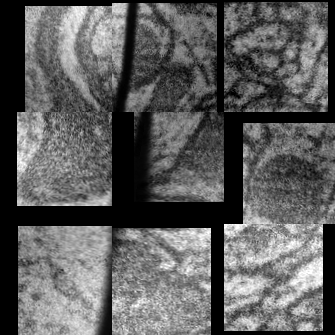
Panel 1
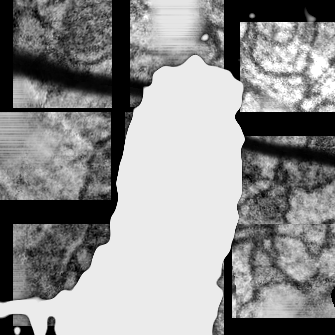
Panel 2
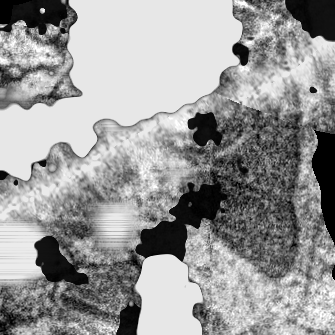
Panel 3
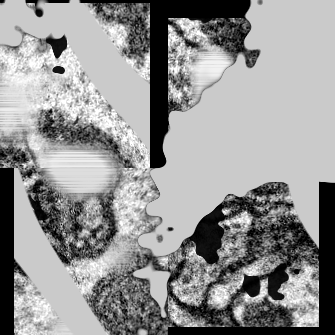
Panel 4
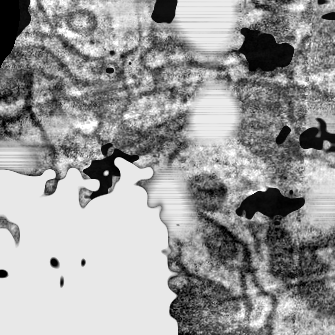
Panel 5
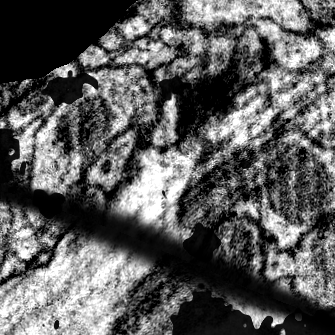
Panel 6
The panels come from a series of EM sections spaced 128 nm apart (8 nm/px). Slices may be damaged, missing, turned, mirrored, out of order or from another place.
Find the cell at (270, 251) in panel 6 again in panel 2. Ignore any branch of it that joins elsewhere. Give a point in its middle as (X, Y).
(287, 91)

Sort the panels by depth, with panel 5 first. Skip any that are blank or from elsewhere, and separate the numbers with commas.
5, 4, 2, 3, 1, 6

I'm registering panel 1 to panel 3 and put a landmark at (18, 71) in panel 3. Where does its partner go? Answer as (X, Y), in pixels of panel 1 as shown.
(273, 56)

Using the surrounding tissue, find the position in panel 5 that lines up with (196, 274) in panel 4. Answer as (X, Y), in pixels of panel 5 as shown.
(154, 123)

